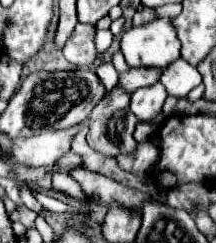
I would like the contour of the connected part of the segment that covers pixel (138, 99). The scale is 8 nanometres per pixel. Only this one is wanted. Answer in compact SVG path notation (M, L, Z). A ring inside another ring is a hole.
M159 82L153 84L153 86L139 88L131 96L131 110L141 122L155 120L157 126L159 126L165 118L165 114L161 114L165 98L167 98L167 92L165 92L163 84L159 84Z

